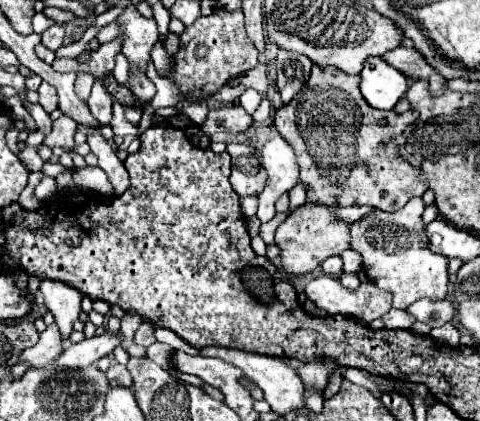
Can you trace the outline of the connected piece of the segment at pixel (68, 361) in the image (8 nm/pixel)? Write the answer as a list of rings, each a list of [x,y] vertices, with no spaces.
[[[110,333],[96,335],[76,345],[68,345],[64,353],[54,361],[54,365],[60,369],[82,369],[98,363],[98,359],[110,355],[118,345],[120,345],[120,335],[110,335]]]

